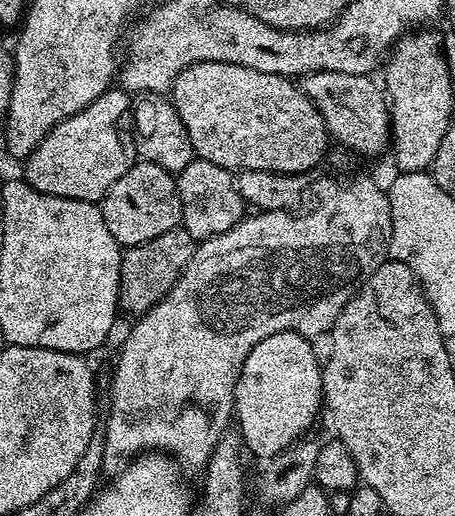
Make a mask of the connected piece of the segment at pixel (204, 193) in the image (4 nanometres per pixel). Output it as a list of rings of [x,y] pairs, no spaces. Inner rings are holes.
[[[194,158],[187,169],[176,172],[177,192],[181,202],[181,226],[191,233],[194,241],[204,241],[222,235],[236,223],[241,222],[247,211],[237,188],[234,172],[206,159]],[[245,211],[245,212],[244,212]]]

